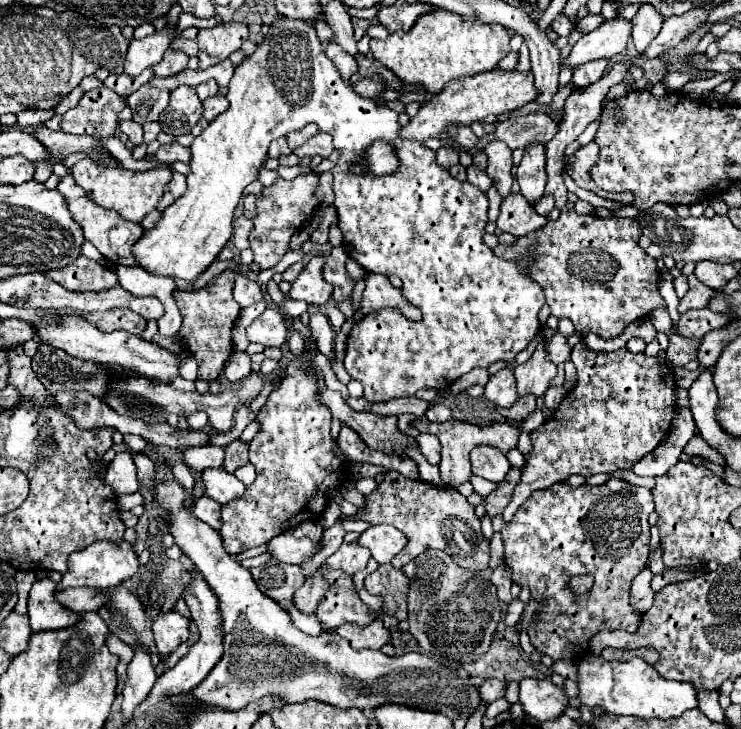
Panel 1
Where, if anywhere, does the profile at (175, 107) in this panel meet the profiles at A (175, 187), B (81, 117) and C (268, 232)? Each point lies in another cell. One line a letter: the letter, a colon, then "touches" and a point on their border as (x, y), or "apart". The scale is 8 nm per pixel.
A: apart
B: apart
C: apart

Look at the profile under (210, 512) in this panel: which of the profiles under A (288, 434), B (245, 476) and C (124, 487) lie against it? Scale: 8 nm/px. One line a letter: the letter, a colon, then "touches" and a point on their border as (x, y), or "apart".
A: touches (221, 517)
B: apart
C: apart

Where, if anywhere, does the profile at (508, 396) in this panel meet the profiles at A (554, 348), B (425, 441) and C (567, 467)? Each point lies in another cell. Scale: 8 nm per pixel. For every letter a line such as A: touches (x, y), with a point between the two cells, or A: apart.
A: apart
B: apart
C: apart

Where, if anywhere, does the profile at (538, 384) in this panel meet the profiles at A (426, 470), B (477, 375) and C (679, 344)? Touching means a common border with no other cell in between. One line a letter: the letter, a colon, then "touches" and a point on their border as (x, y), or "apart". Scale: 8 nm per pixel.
A: apart
B: apart
C: apart

